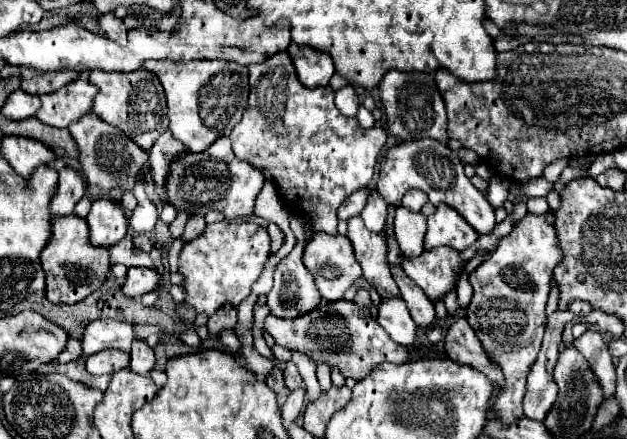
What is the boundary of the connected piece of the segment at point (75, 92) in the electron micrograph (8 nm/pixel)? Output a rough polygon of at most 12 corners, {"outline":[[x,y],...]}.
{"outline":[[73,81],[41,95],[37,119],[69,127],[91,111],[97,87]]}

